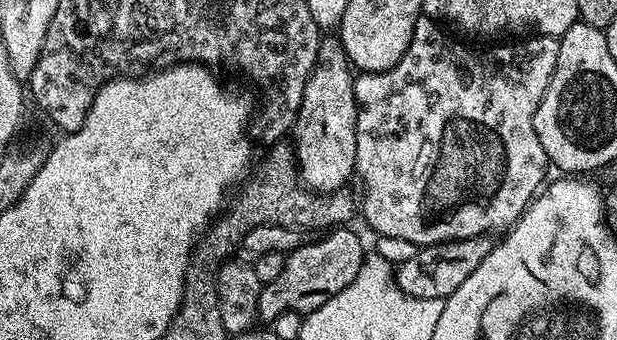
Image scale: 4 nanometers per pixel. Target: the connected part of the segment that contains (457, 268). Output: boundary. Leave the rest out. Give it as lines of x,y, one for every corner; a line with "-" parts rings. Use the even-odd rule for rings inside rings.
482,234
476,238
466,238
457,242
442,242
440,246
424,246
414,251
412,258
404,260
394,271
395,285
401,292
414,298
433,300
447,299
473,272
477,272
477,264
489,256
493,242
488,235

